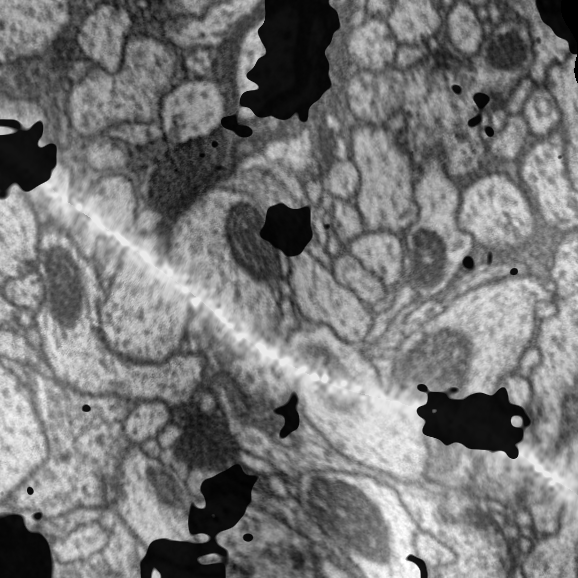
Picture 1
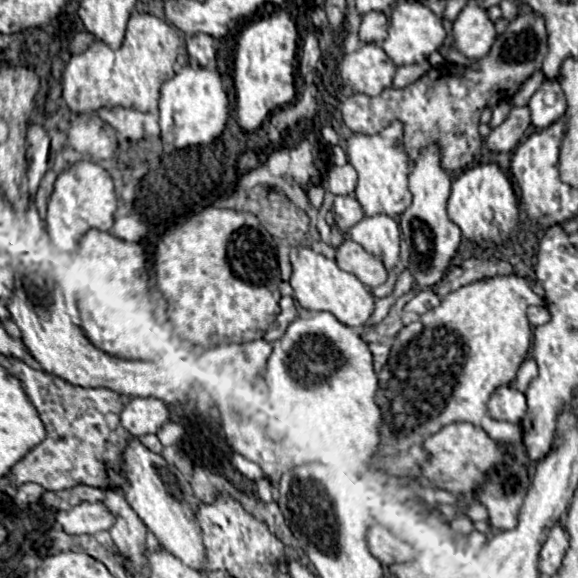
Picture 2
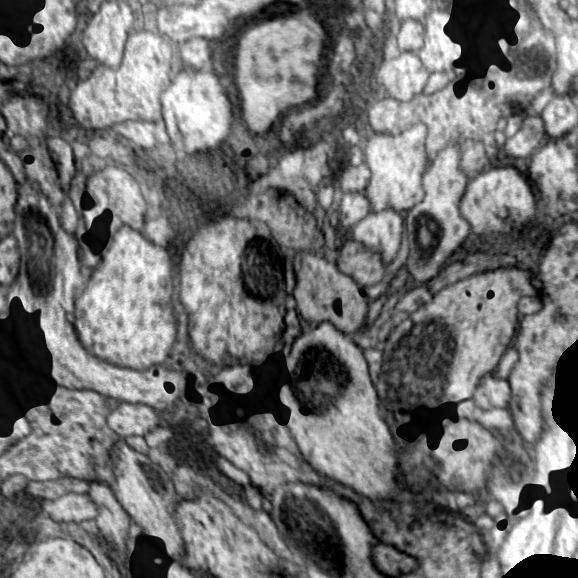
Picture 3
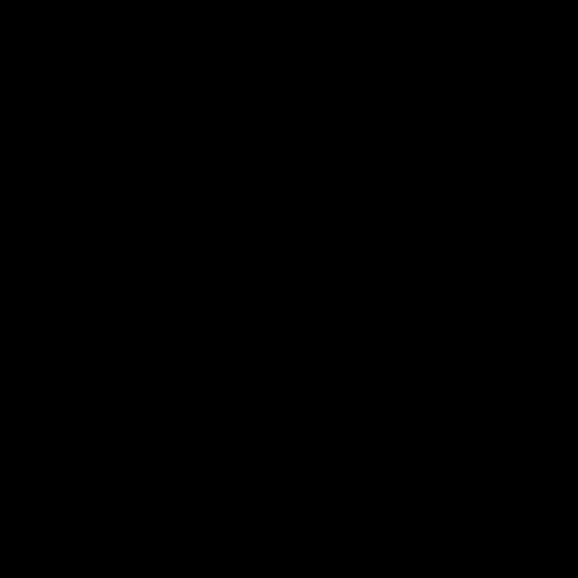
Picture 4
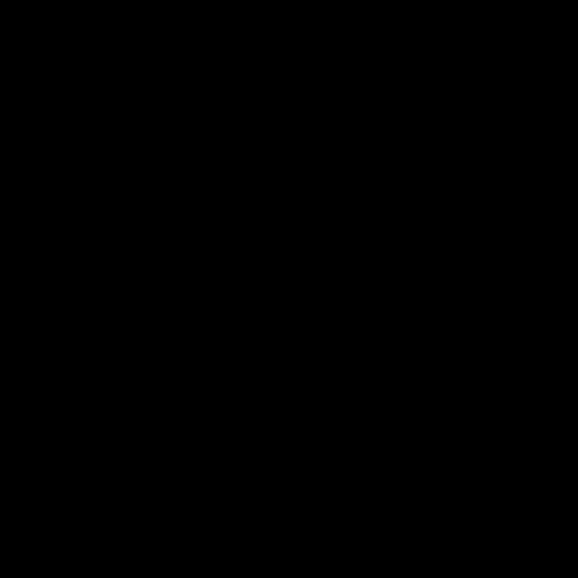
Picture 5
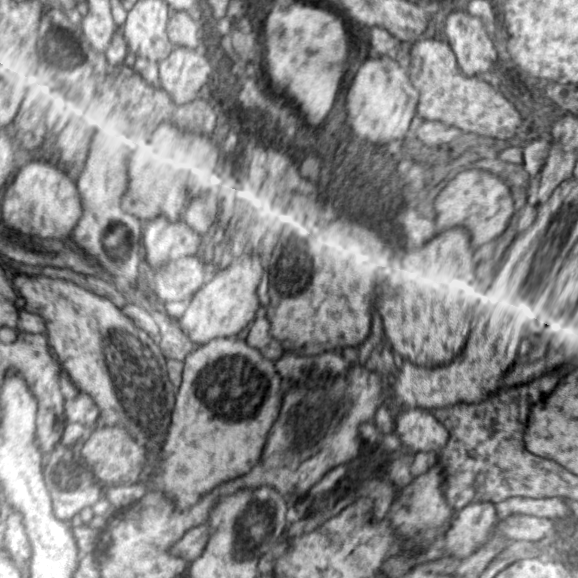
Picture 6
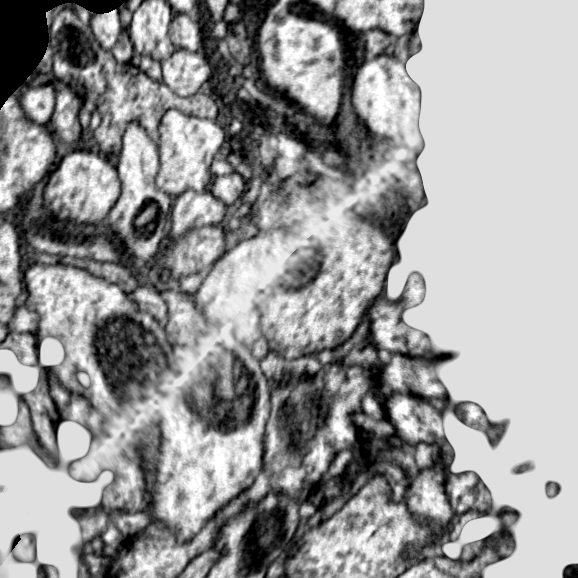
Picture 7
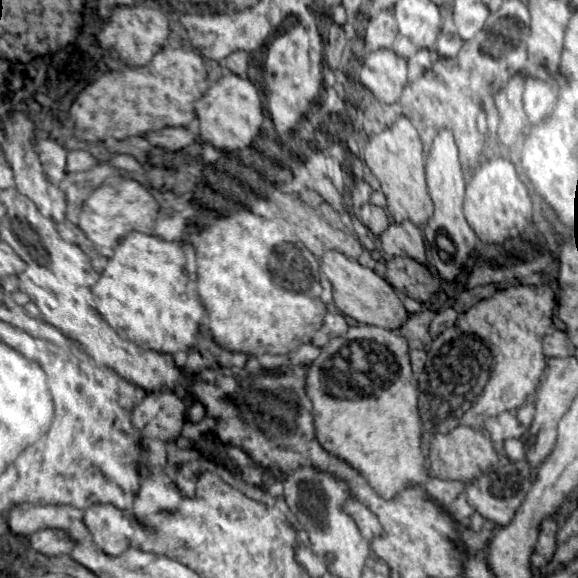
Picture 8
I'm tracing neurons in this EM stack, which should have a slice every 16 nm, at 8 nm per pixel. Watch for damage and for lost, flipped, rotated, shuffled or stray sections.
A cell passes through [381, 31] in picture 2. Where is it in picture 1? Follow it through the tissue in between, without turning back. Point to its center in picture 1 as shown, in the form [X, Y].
[380, 1]

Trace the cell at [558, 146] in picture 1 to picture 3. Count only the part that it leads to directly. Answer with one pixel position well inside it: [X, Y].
[554, 168]

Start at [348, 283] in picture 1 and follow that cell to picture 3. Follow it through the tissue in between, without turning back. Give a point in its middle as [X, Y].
[351, 260]

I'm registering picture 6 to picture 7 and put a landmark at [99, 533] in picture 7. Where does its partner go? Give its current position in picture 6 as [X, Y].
[89, 505]

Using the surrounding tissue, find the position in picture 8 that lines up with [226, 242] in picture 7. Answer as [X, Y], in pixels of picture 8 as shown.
[383, 271]

